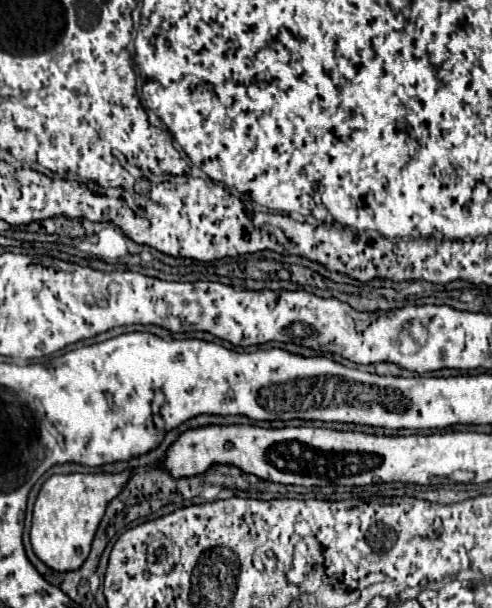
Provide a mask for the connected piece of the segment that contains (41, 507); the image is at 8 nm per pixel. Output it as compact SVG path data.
M133 470L117 474L53 474L41 486L35 508L33 508L33 526L31 526L31 546L35 554L53 570L69 572L77 570L89 556L91 540L97 532L97 526L105 514L107 504L123 492L131 480Z

